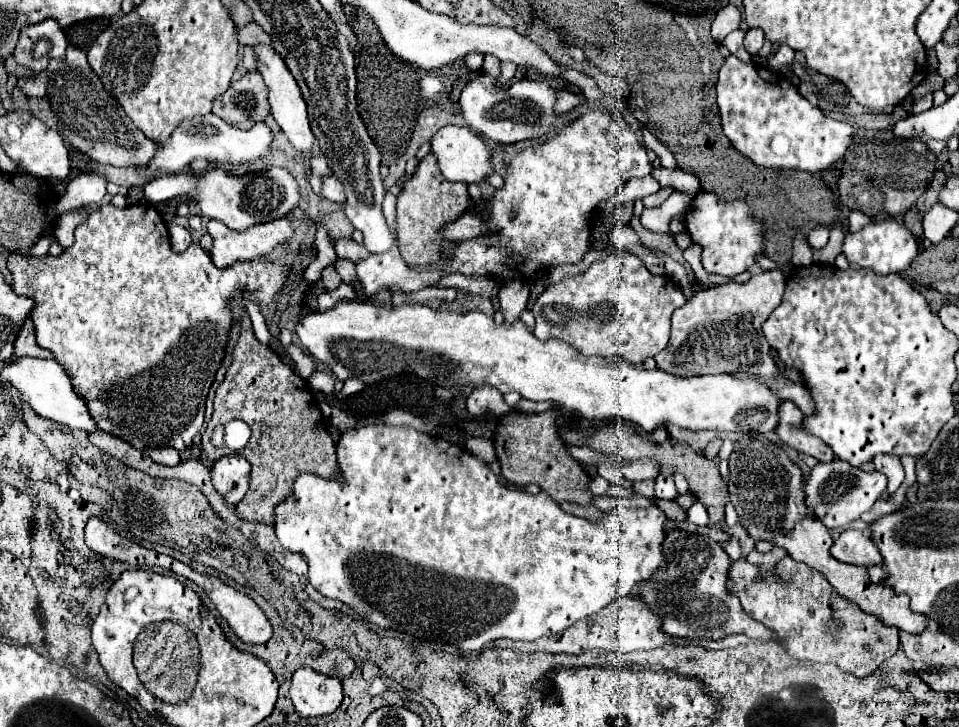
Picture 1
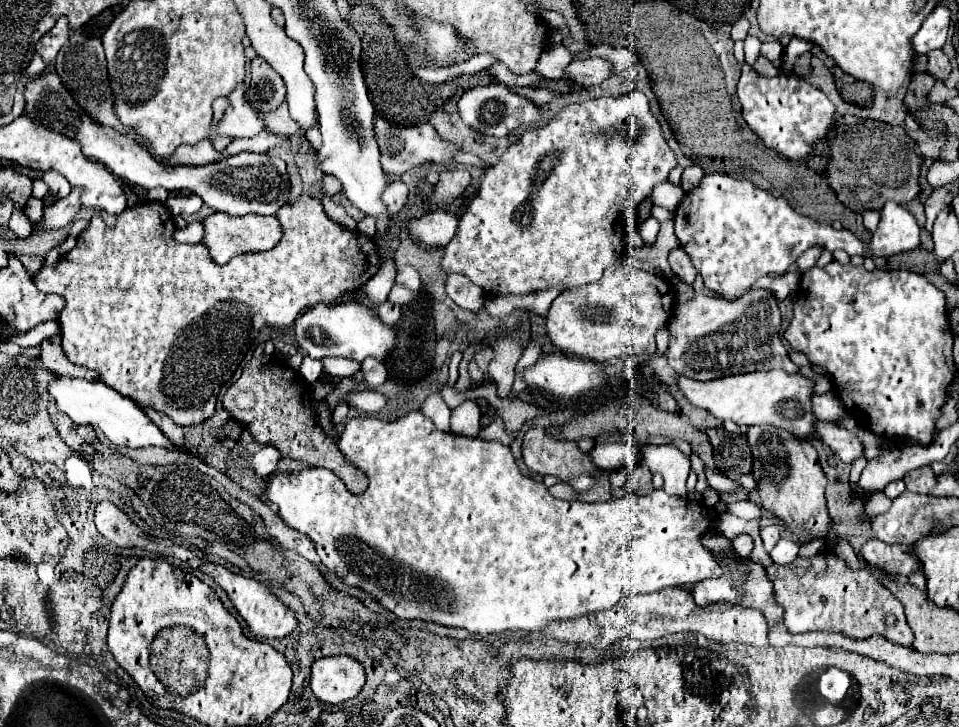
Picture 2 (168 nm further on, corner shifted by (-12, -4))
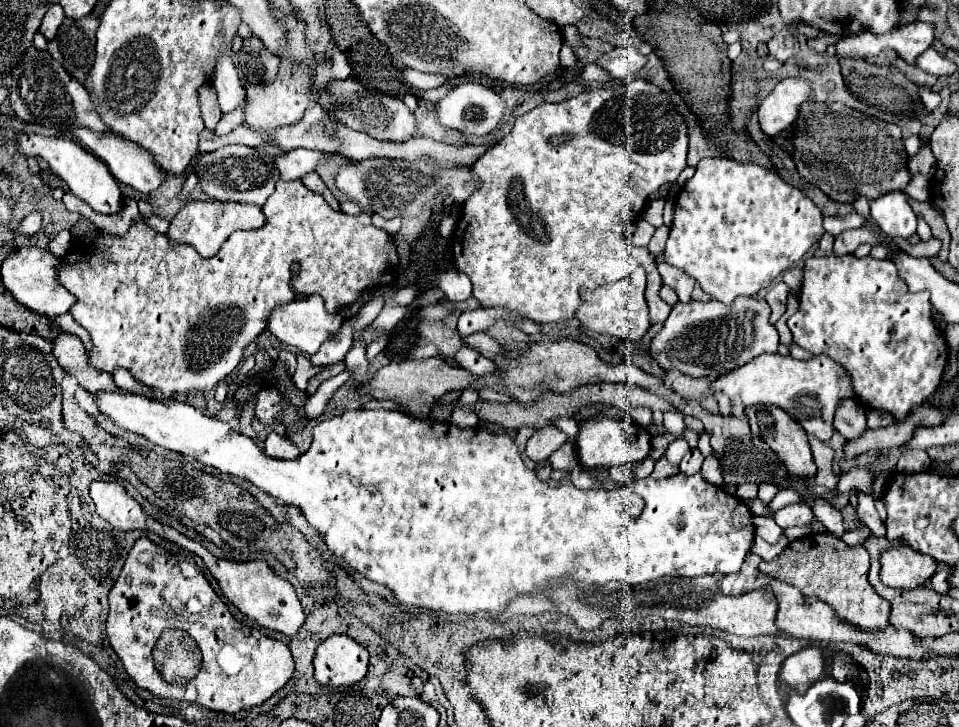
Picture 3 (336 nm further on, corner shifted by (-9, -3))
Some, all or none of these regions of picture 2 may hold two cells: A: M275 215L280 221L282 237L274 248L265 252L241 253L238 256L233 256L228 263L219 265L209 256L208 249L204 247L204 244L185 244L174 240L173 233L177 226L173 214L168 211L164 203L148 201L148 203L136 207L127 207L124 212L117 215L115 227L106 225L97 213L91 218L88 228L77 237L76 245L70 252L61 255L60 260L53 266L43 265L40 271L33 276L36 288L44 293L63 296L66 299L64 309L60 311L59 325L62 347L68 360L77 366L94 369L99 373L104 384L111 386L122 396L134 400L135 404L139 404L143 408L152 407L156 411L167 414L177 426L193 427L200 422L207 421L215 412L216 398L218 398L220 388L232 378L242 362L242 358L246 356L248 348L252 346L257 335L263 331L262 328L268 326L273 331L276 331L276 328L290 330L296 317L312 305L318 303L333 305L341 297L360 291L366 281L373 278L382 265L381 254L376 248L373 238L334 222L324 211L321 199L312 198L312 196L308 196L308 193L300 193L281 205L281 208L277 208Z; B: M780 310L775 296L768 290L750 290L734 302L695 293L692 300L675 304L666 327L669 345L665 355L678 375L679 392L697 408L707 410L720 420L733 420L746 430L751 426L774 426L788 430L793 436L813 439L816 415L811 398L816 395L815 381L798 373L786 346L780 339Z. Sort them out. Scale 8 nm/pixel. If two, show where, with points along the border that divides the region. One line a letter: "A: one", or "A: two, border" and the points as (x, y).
A: one
B: two, border (797, 373), (781, 368), (765, 368), (709, 380), (678, 376)

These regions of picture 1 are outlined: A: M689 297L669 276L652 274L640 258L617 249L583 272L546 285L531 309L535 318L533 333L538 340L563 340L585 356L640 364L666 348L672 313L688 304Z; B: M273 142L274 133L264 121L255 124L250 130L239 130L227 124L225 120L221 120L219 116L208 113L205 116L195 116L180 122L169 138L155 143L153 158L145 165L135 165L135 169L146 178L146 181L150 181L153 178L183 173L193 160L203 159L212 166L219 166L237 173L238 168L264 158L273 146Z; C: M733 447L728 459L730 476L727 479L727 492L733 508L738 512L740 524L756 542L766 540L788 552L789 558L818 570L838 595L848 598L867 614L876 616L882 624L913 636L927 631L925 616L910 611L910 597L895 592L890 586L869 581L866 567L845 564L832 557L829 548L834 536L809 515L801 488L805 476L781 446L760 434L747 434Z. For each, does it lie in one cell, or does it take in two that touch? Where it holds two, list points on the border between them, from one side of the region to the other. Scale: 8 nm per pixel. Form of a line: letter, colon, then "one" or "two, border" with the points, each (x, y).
A: one
B: one
C: one

